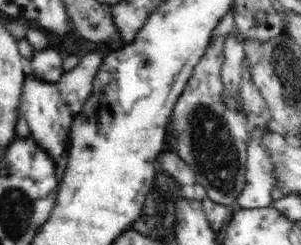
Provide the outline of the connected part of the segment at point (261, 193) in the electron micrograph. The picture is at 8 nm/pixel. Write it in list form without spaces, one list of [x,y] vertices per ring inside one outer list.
[[[268,127],[253,128],[249,132],[249,148],[245,164],[245,188],[237,202],[240,208],[265,208],[272,204],[271,192],[276,187],[274,164],[263,148],[262,136]]]

